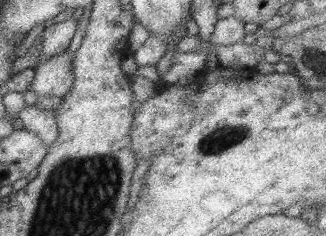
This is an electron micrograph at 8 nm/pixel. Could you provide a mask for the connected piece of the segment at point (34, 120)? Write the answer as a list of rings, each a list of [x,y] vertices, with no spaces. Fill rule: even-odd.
[[[28,102],[17,115],[24,122],[27,131],[38,135],[46,147],[58,139],[59,131],[52,109],[40,109],[33,102]]]

